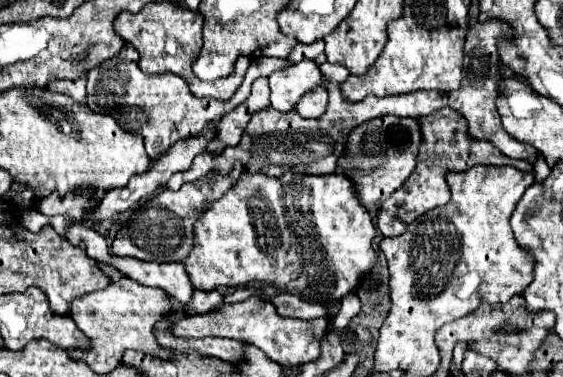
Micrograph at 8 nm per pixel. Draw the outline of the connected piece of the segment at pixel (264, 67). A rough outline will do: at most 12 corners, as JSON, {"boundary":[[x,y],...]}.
{"boundary":[[138,52],[88,72],[88,108],[142,134],[150,158],[247,100],[286,66],[252,60],[228,101],[196,98],[182,76],[150,76]]}

